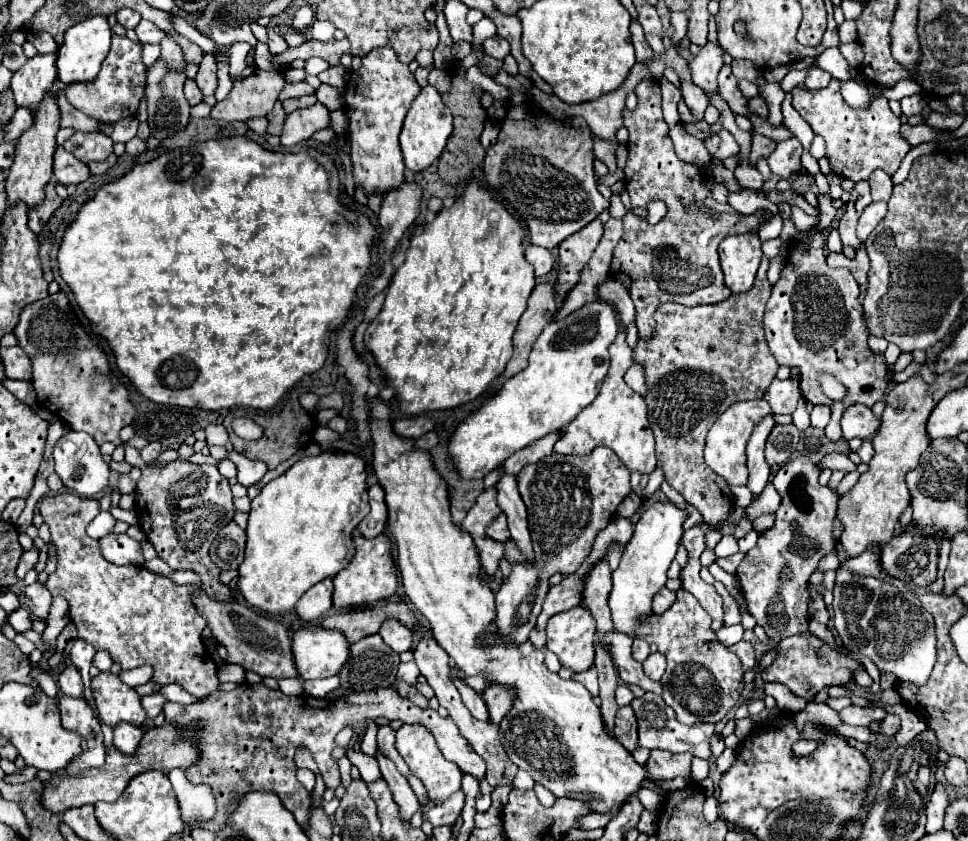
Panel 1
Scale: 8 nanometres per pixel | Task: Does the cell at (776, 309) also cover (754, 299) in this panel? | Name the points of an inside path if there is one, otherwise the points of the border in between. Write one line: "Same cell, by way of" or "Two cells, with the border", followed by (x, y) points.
Two cells, with the border (772, 287), (771, 297), (766, 303), (765, 315), (763, 316), (763, 330), (769, 352), (777, 361), (777, 364), (780, 365)

